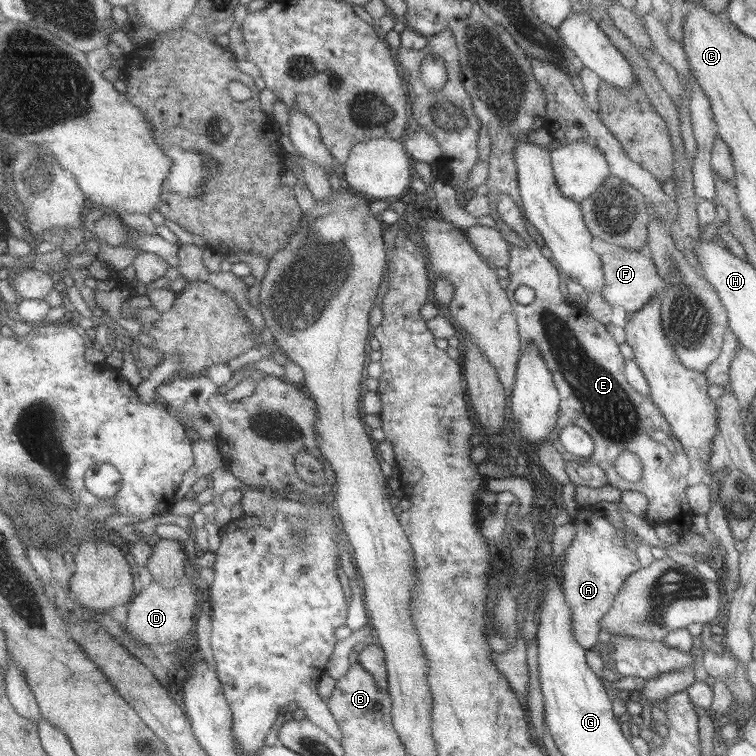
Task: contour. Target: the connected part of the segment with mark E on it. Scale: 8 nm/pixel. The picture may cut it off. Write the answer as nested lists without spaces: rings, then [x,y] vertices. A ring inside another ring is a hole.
[[[525,227],[523,238],[526,240],[523,248],[511,244],[512,257],[507,268],[510,284],[506,289],[518,316],[523,349],[531,345],[541,349],[541,355],[551,370],[554,386],[558,390],[558,420],[550,436],[551,444],[563,452],[559,433],[567,426],[579,426],[594,442],[589,460],[601,467],[608,484],[617,490],[625,487],[643,494],[648,502],[645,518],[648,524],[653,528],[666,526],[675,534],[683,536],[689,531],[694,516],[685,496],[688,486],[686,476],[689,472],[686,452],[675,437],[672,437],[670,445],[665,445],[647,436],[649,429],[662,430],[672,436],[671,428],[648,395],[635,392],[626,382],[623,375],[625,360],[619,352],[618,344],[605,329],[605,324],[589,316],[583,306],[565,302],[557,286],[559,282],[551,282],[551,270],[557,274],[557,280],[560,279],[557,267],[551,264],[550,258],[543,256],[541,247]],[[519,286],[529,286],[534,290],[535,299],[531,303],[523,305],[515,300],[515,290]],[[623,451],[632,452],[641,461],[643,473],[637,483],[625,484],[615,472],[615,459]]]

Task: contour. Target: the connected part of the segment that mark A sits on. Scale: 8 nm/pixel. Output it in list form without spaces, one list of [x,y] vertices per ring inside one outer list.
[[[596,505],[577,509],[571,523],[575,526],[575,535],[562,554],[561,574],[564,594],[572,612],[571,632],[584,649],[589,649],[598,640],[599,622],[614,602],[618,588],[641,565],[635,552],[625,547],[623,540],[616,542],[616,528]]]

